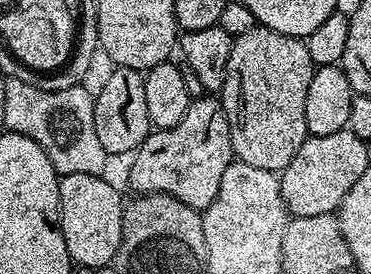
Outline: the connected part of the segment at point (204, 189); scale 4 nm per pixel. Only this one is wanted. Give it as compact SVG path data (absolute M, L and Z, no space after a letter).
M204 94L201 97L201 100L200 97L193 99L178 126L153 131L140 143L131 157L132 169L128 172L133 193L170 194L197 210L206 209L210 202L214 202L222 186L222 174L226 174L226 166L234 162L230 122L224 105L215 95Z

